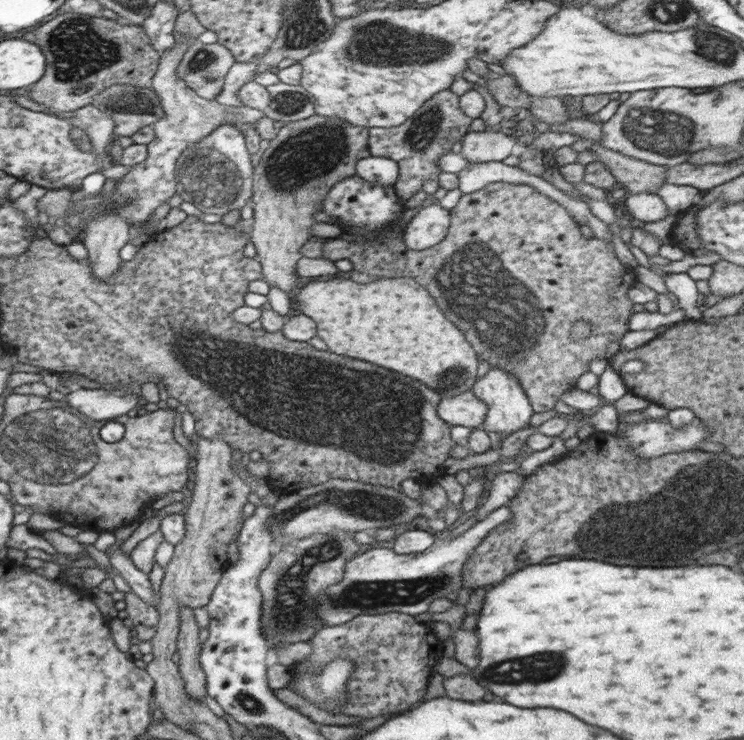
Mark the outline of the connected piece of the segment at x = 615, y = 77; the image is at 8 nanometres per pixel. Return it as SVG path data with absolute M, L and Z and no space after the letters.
M564 5L554 16L550 16L546 20L546 26L544 30L528 42L528 46L520 46L518 49L512 50L506 58L498 58L500 65L505 70L506 74L512 75L516 79L516 83L520 85L520 89L524 90L527 94L534 96L535 98L560 98L564 95L573 97L573 99L581 98L582 96L592 96L594 94L612 94L612 93L634 93L644 90L656 89L656 48L660 52L660 44L658 44L658 31L646 32L642 35L625 35L617 33L612 29L609 29L599 17L593 18L584 14L580 6Z

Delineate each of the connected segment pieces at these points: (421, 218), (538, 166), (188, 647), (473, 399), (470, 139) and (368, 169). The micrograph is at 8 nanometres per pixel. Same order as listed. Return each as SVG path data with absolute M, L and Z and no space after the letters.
M437 202L424 204L405 228L403 239L408 248L424 250L438 244L450 226L450 212Z
M549 130L540 133L519 156L520 162L517 166L524 169L528 174L542 176L551 167L551 159L556 150L563 146L570 146L580 138L579 135L573 135L569 132L561 133Z
M180 606L180 634L177 652L180 654L179 672L184 680L186 694L194 700L204 701L206 696L206 673L202 670L199 656L201 652L200 627L197 625L193 609Z
M472 390L463 391L462 394L451 395L450 398L442 397L438 403L438 416L450 426L466 426L478 429L486 419L488 408Z
M502 128L468 131L462 141L461 154L470 163L503 161L510 156L516 142L517 138L505 135Z
M368 156L358 160L356 165L357 175L380 186L392 186L399 175L399 166L390 158L380 156Z

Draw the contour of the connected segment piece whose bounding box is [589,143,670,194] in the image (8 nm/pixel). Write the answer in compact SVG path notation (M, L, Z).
M599 143L591 145L590 152L596 160L604 162L617 182L623 184L628 193L656 193L666 182L666 171L670 166L653 165L634 157L610 150Z

